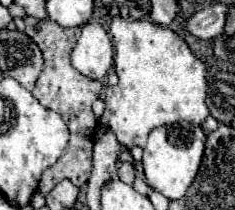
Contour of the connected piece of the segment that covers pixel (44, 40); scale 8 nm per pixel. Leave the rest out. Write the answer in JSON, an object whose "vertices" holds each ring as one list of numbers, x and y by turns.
{"vertices":[[27,16,25,18,27,30,25,34,41,48,43,52,43,72,37,78,33,96,39,100,39,104,43,104,45,108,51,108,55,112,59,112,59,116,63,116,71,138,69,138,69,146,67,152,57,160,57,164,53,164,51,168,47,168,41,176,39,182,39,192,41,194,49,194,53,190,53,186,57,182,61,182,63,178,71,180,75,186,83,186,89,180,91,174,91,156,93,156,93,144,95,144,95,132,97,132,97,120,91,112,91,104,99,98,103,84,91,78,85,78,83,74,79,74,73,66,71,66,71,50,75,46,75,42,79,40,79,32,81,28,63,28,59,24,55,24,53,20,37,20]]}

